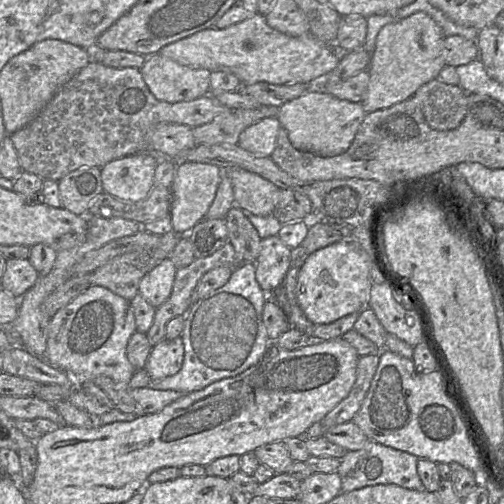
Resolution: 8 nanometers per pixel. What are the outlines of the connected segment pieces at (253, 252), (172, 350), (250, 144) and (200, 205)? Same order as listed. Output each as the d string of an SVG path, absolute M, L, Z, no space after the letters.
M235 204L226 217L228 242L230 242L243 263L255 263L260 253L261 238L242 209Z
M179 336L173 340L163 339L152 347L145 370L152 383L178 373L184 360L184 346Z
M266 117L245 128L238 145L252 153L271 156L275 149L281 124L277 117Z
M184 161L177 165L171 186L172 202L170 218L173 231L181 235L187 233L206 217L221 181L223 170L213 164Z

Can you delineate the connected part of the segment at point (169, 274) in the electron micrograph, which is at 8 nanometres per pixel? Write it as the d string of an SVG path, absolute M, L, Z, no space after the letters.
M170 258L164 259L139 282L138 294L158 308L170 296L177 268Z

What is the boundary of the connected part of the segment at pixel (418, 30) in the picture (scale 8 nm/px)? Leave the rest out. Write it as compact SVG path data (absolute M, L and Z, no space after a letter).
M416 12L383 26L370 56L369 83L361 102L366 113L389 108L412 97L427 82L436 79L446 65L443 58L444 35L437 23L425 12Z

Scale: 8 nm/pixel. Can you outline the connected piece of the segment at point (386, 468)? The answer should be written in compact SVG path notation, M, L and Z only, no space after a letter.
M368 439L362 449L347 451L340 459L337 473L341 478L342 492L350 492L377 484L395 484L407 489L424 491L424 485L417 473L418 460L419 458L415 455Z

